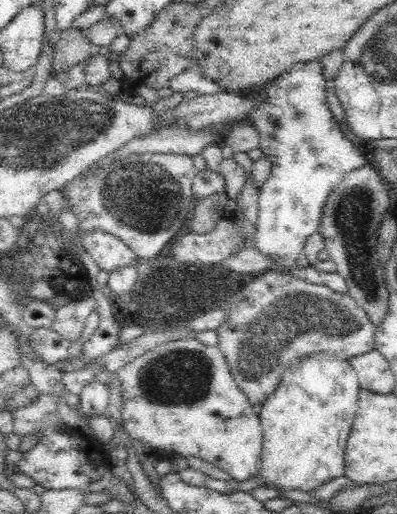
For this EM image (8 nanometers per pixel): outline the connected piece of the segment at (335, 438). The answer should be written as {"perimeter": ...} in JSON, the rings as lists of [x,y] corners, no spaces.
{"perimeter":[[[319,353],[315,357],[301,357],[297,364],[294,362],[293,366],[289,365],[275,392],[269,393],[258,414],[262,430],[262,450],[260,470],[255,477],[266,481],[263,486],[310,493],[321,484],[344,476],[346,442],[352,428],[351,422],[359,408],[359,390],[361,387],[357,371],[343,357]]]}

